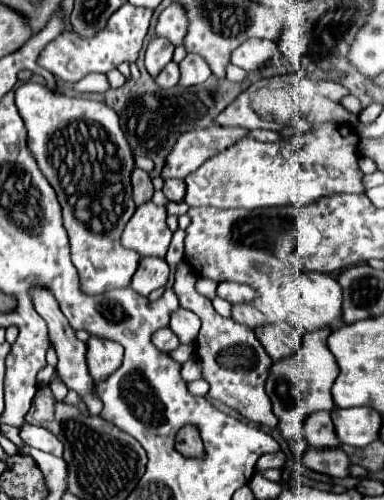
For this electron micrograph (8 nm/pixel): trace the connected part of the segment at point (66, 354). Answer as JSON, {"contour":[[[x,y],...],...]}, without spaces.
{"contour":[[[33,289],[33,305],[37,309],[37,313],[47,321],[49,339],[57,351],[57,375],[61,377],[61,381],[67,385],[67,389],[73,389],[79,393],[79,397],[85,401],[85,405],[89,407],[89,413],[91,415],[99,415],[101,409],[103,409],[103,401],[97,397],[95,393],[95,385],[93,385],[93,379],[89,377],[89,371],[87,371],[87,363],[85,363],[85,353],[87,353],[87,343],[79,341],[75,337],[75,331],[71,329],[69,321],[67,321],[65,315],[61,312],[55,297],[45,291],[45,289]]]}

